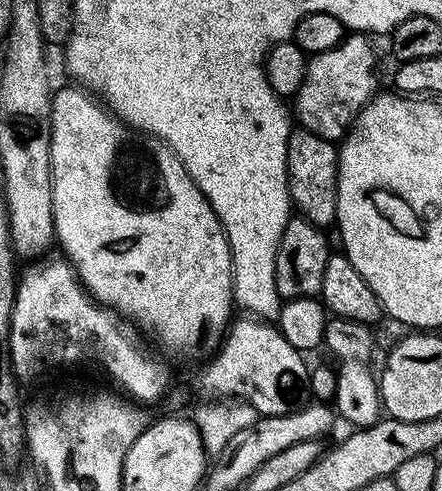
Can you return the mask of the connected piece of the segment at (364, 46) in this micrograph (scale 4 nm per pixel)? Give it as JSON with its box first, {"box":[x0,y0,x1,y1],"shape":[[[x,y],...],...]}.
{"box":[294,33,377,141],"shape":[[[352,33],[337,47],[308,60],[308,72],[294,96],[294,115],[299,126],[318,133],[318,137],[333,141],[343,140],[356,116],[377,94],[376,47],[364,33]]]}

